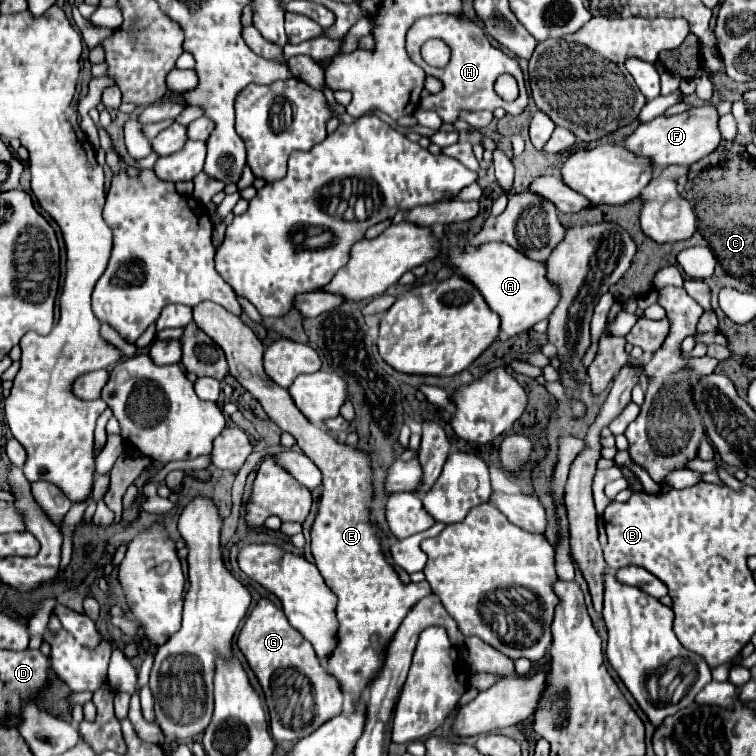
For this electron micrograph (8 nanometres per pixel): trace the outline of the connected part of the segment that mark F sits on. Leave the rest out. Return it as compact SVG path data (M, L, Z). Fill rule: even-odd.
M699 104L691 106L687 112L675 114L675 116L657 116L651 122L641 124L627 140L625 146L631 152L637 152L641 156L649 156L655 164L655 168L669 166L669 164L695 164L721 144L721 134L725 140L735 140L737 136L737 122L733 114L725 114L719 118L715 104ZM719 122L719 126L717 126ZM721 130L721 132L719 132Z

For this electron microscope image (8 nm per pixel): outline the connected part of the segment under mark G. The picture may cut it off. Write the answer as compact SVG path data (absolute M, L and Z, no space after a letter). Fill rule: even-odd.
M261 598L255 604L239 632L237 644L263 688L275 740L301 740L341 712L343 690L339 680L321 668L313 646L289 624L283 610L271 600Z

